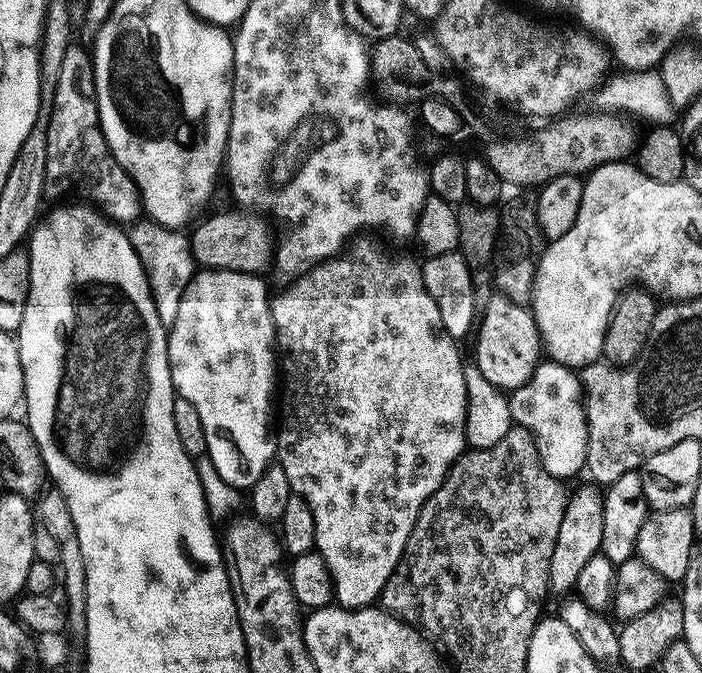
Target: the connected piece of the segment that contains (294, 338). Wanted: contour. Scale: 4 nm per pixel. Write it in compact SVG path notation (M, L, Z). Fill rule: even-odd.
M307 270L301 271L295 279L289 288L282 289L277 296L275 293L270 300L278 364L284 367L284 409L280 416L278 412L280 433L274 436L274 456L282 470L286 470L286 478L290 478L293 493L301 496L314 514L315 551L325 560L332 574L335 603L342 608L367 608L379 601L390 574L394 574L422 506L434 494L434 490L442 486L452 464L466 450L466 364L460 361L457 341L451 336L445 340L336 340L336 308L324 308L324 284L308 284Z

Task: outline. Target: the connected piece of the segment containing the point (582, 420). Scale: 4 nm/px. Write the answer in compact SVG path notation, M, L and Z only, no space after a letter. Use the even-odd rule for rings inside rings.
M541 362L531 379L511 393L512 419L536 438L540 460L550 474L572 476L588 459L588 417L582 399L582 380L573 369L555 362Z

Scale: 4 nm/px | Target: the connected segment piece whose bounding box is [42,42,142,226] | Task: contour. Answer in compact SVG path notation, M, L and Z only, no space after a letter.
M72 42L62 57L62 74L58 74L58 90L54 90L52 113L48 119L46 134L46 174L44 175L43 195L77 196L77 201L91 206L109 221L120 226L128 226L139 221L142 216L140 189L127 172L114 158L100 125L100 115L96 105L96 73L92 70L91 51L77 42Z

